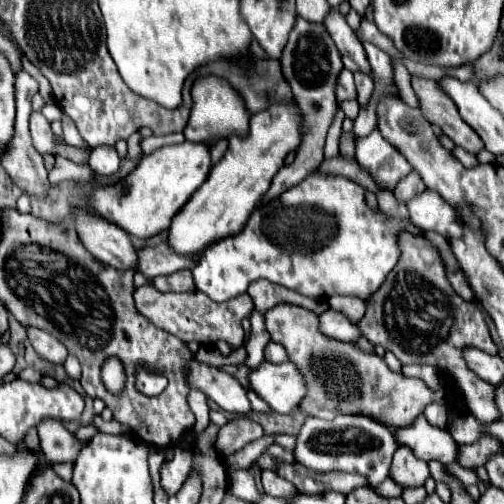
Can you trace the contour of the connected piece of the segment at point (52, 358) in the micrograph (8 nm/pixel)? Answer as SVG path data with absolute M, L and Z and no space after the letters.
M26 327L28 331L28 339L32 343L32 347L38 351L38 355L50 363L64 363L66 361L66 347L54 339L50 333L38 329L38 327Z

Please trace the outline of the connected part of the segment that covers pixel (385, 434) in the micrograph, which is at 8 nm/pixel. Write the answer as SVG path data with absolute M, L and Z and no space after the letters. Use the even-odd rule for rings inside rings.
M338 415L330 421L310 417L306 419L298 435L294 457L296 457L296 463L306 465L308 469L314 469L314 471L354 471L366 477L370 487L378 487L390 475L390 463L396 449L398 449L398 443L396 443L396 437L390 433L390 429L384 423L378 423L376 419L370 419L366 415ZM356 435L366 435L370 439L370 445L340 447L340 449L334 447L336 443L350 441L350 437L356 437Z

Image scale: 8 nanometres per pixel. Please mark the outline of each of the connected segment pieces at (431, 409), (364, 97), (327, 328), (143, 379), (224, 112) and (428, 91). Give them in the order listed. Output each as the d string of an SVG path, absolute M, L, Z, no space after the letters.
M432 403L432 405L426 407L424 417L428 419L430 425L434 425L434 427L444 427L444 421L446 421L446 419L444 419L444 417L446 417L446 407L440 405L440 403Z
M354 73L354 81L356 81L356 91L358 91L358 101L360 101L360 105L364 105L370 99L372 89L374 89L372 77L362 75L362 73Z
M332 309L318 315L318 331L338 341L350 341L350 339L356 341L360 337L360 331L354 327L354 323L348 321L342 313L332 311Z
M146 371L138 373L138 389L146 395L158 395L166 387L166 377L148 375Z
M200 77L192 85L192 111L184 135L188 141L212 141L230 135L246 135L250 129L250 113L238 95L234 95L234 87L224 79L216 77Z
M412 77L412 87L420 99L420 109L430 123L440 125L442 131L458 147L464 147L474 155L484 149L482 139L478 139L478 133L470 129L464 119L460 119L456 105L438 89L438 85L432 79Z

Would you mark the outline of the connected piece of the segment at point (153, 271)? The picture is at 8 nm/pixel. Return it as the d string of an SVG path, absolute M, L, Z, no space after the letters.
M168 245L142 247L138 251L138 273L146 279L154 279L156 275L168 275L180 269L192 269L198 261L196 257L180 257Z

